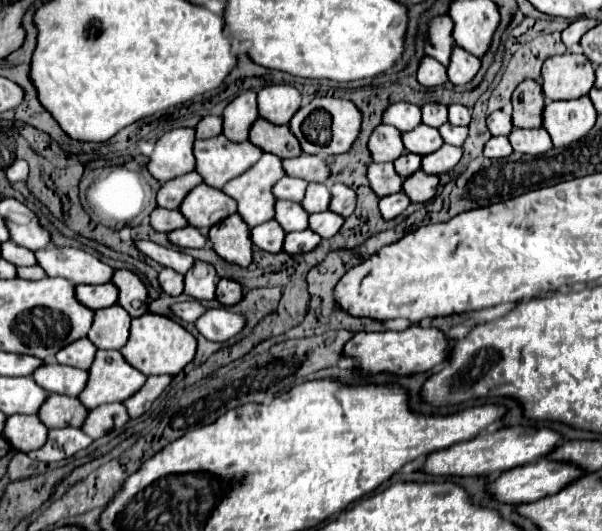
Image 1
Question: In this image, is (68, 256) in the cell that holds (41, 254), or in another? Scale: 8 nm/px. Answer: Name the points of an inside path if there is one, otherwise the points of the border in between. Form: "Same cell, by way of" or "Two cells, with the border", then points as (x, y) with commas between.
Same cell, by way of (68, 254)

